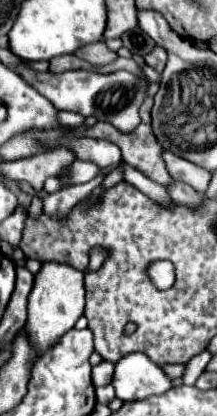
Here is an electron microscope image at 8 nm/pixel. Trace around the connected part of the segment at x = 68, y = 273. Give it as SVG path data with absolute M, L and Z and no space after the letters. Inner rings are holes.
M43 263L39 273L35 275L35 283L29 295L29 319L25 325L37 355L45 353L45 349L49 349L65 331L69 331L75 325L75 321L83 315L83 307L85 307L83 273L63 263Z

